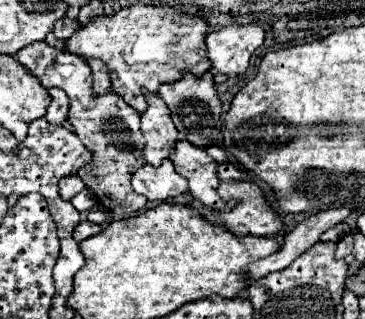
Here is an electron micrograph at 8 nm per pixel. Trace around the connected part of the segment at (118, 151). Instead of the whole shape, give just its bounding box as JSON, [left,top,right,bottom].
[17,42,147,218]

